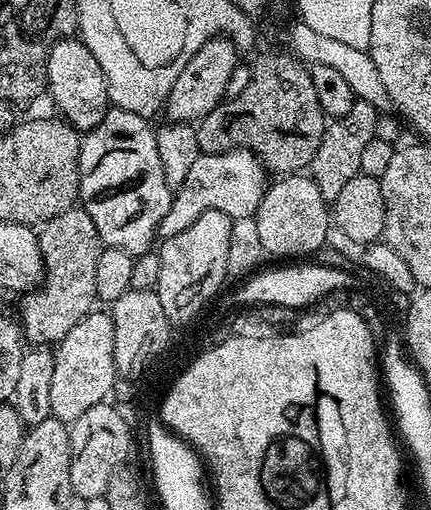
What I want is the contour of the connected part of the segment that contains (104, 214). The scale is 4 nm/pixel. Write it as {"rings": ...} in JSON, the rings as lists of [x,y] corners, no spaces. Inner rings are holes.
{"rings":[[[111,107],[97,127],[86,130],[79,146],[81,208],[93,219],[93,227],[97,227],[100,242],[106,248],[125,251],[134,258],[152,252],[159,224],[173,196],[173,190],[165,183],[165,171],[161,171],[151,124],[133,111]]]}

